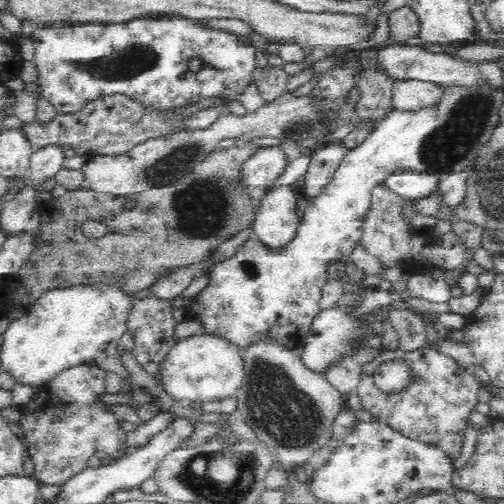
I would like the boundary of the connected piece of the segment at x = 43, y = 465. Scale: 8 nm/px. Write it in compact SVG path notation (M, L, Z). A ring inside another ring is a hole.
M79 365L60 372L51 382L34 388L31 400L21 407L22 418L20 427L24 439L24 448L34 464L34 476L42 484L63 485L72 476L84 470L86 461L94 456L95 452L104 452L110 455L126 452L124 436L126 432L118 426L119 420L112 412L105 410L104 401L100 396L106 394L105 373L98 367Z

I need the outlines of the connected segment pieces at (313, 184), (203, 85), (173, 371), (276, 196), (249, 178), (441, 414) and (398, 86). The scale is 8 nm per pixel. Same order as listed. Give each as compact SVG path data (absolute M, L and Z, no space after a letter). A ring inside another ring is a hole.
M338 142L323 146L312 154L306 174L302 177L303 193L308 198L316 198L322 194L322 190L333 179L346 151L348 150L343 147L343 142Z
M142 18L142 20L132 20L126 24L74 24L74 26L66 26L64 28L61 24L54 24L52 28L38 28L30 36L33 46L35 48L34 59L32 62L35 64L39 76L39 84L42 88L42 95L54 105L58 114L70 114L70 112L78 112L86 101L97 99L99 96L114 94L124 94L146 102L146 105L152 105L153 108L159 110L166 110L166 108L178 108L190 102L202 100L202 98L212 98L218 96L223 99L235 98L243 94L244 90L249 90L251 76L253 70L256 68L255 52L256 48L252 45L245 45L238 39L234 33L222 32L221 30L212 30L211 28L203 28L199 24L199 20L172 20L171 18L162 18L162 20L150 20ZM192 60L200 60L200 70L192 70L190 62Z
M197 334L179 341L161 365L166 393L178 400L198 400L199 403L220 401L235 396L245 380L242 350L220 336Z
M272 186L260 200L256 211L252 236L268 252L284 252L294 240L300 219L295 206L298 193L294 186Z
M278 146L261 147L239 166L239 184L243 188L274 184L286 167L286 160Z
M420 348L413 352L396 349L382 351L373 362L363 367L360 383L355 388L364 410L368 410L379 421L392 425L402 431L405 436L427 444L434 444L445 450L450 457L461 456L463 438L468 426L468 416L478 403L479 380L471 370L457 364L452 357L440 352L437 348ZM386 362L404 362L410 370L410 382L404 390L395 393L382 392L376 387L375 376L377 369Z
M419 80L393 81L391 103L396 111L414 112L433 105L439 97L439 85Z

